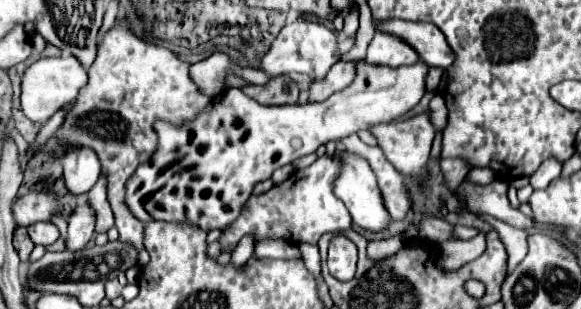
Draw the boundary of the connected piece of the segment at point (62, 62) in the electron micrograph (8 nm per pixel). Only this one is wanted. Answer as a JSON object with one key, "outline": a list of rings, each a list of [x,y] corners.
{"outline":[[[58,56],[58,58],[40,58],[38,62],[34,62],[22,78],[22,94],[20,94],[20,106],[22,112],[28,120],[32,122],[46,122],[50,120],[60,108],[64,108],[66,104],[70,104],[72,100],[76,100],[76,94],[80,92],[80,88],[84,86],[84,82],[88,80],[86,70],[82,68],[82,64],[70,56]]]}

